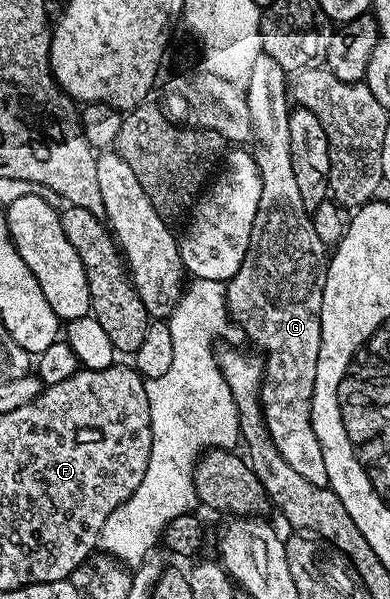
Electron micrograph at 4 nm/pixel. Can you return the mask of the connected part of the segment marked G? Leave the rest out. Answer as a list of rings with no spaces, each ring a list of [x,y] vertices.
[[[261,54],[256,56],[256,64],[252,64],[252,72],[250,78],[244,84],[244,93],[246,103],[250,109],[250,129],[252,131],[253,141],[258,141],[258,150],[253,151],[254,159],[258,162],[258,175],[260,176],[260,184],[262,191],[260,192],[260,204],[256,208],[256,220],[252,224],[252,236],[248,240],[248,252],[244,252],[244,260],[240,264],[240,268],[236,272],[236,276],[232,276],[226,283],[226,307],[230,310],[230,316],[237,322],[243,335],[247,339],[251,338],[255,342],[257,349],[264,355],[264,373],[262,376],[262,415],[266,421],[268,432],[272,436],[272,444],[276,444],[276,448],[280,452],[280,456],[284,456],[284,460],[288,460],[288,464],[292,464],[292,468],[296,468],[296,472],[300,472],[300,476],[304,476],[304,480],[312,480],[312,484],[317,486],[329,486],[328,468],[324,468],[324,456],[320,448],[320,440],[316,440],[316,432],[312,428],[312,396],[314,395],[314,385],[316,384],[316,364],[320,356],[320,304],[324,300],[324,280],[326,279],[326,263],[328,261],[328,243],[320,240],[320,236],[316,236],[316,228],[314,227],[314,219],[311,211],[304,208],[304,202],[300,200],[300,187],[296,185],[296,175],[292,173],[292,152],[290,151],[290,137],[288,136],[288,120],[290,119],[291,107],[286,106],[288,103],[288,71],[280,68],[280,64],[276,64],[276,60],[272,60],[272,56]]]

